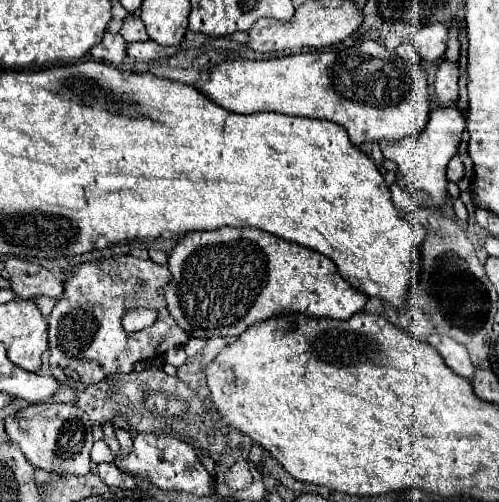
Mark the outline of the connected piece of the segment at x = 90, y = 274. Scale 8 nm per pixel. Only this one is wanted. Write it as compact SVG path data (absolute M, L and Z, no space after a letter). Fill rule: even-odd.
M134 256L108 258L76 266L72 276L66 280L64 296L58 300L48 318L50 364L60 368L76 368L82 360L92 360L98 362L108 376L116 376L132 372L134 364L140 360L160 356L174 346L184 346L188 342L188 334L170 316L162 294L164 286L172 280L170 276L172 274L166 266ZM138 306L156 308L160 316L150 328L126 332L120 318L126 310Z

